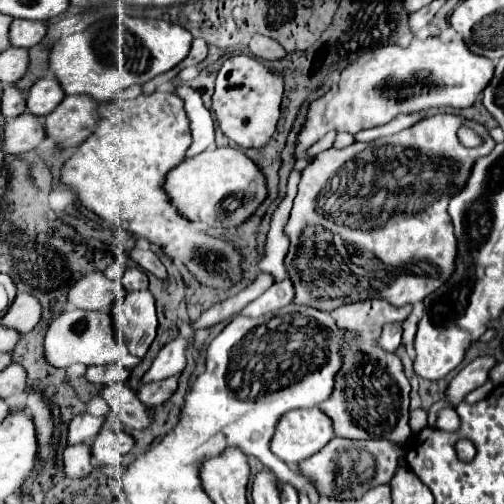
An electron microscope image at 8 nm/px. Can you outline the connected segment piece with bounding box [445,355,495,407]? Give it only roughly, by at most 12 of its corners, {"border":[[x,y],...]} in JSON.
{"border":[[477,357],[447,385],[445,399],[457,407],[489,379],[495,359]]}

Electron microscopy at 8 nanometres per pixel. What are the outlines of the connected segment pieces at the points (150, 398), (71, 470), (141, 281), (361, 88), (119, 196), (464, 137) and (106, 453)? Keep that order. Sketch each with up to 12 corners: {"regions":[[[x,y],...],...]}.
{"regions":[[[179,375],[141,385],[137,393],[145,407],[163,405],[177,389]],[[89,445],[65,449],[65,475],[83,479],[91,473]],[[127,271],[121,279],[127,291],[147,289],[143,271]],[[461,35],[387,45],[307,107],[295,157],[329,131],[471,107],[493,63]],[[169,89],[99,105],[59,181],[85,209],[229,289],[237,249],[161,187],[189,149]],[[461,127],[457,137],[465,147],[479,147],[483,143],[473,129]],[[103,429],[91,445],[99,467],[119,463],[131,449],[131,435]]]}

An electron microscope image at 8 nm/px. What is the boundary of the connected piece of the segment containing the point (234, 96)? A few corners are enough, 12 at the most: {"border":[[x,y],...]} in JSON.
{"border":[[251,55],[223,61],[211,111],[245,149],[273,137],[285,79]]}

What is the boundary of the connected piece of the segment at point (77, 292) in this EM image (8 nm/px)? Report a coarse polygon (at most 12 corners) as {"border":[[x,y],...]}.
{"border":[[101,271],[69,289],[69,307],[105,311],[115,299],[113,281]]}

